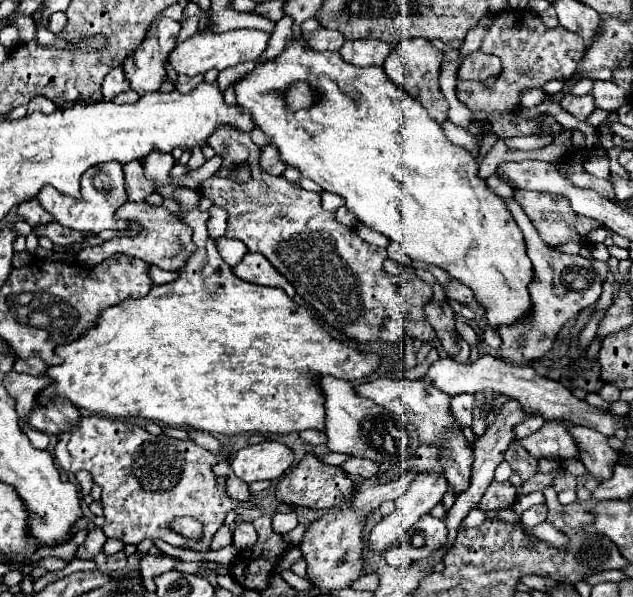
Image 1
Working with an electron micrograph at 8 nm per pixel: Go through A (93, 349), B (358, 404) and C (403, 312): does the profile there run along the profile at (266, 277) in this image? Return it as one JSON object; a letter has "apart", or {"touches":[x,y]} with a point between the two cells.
{"A":{"touches":[260,284]},"B":"apart","C":{"touches":[275,268]}}

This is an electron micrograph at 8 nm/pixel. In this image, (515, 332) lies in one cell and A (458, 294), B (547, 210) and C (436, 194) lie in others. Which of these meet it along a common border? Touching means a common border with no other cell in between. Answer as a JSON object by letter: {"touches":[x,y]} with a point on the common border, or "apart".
{"A":"apart","B":{"touches":[532,224]},"C":{"touches":[531,264]}}

